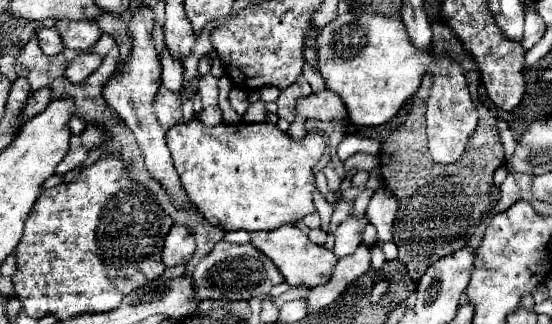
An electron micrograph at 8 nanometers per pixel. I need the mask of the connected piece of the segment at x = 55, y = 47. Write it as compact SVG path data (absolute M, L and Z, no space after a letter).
M40 28L38 30L38 42L40 42L40 48L44 54L60 54L64 44L62 44L62 38L58 34L56 28Z

